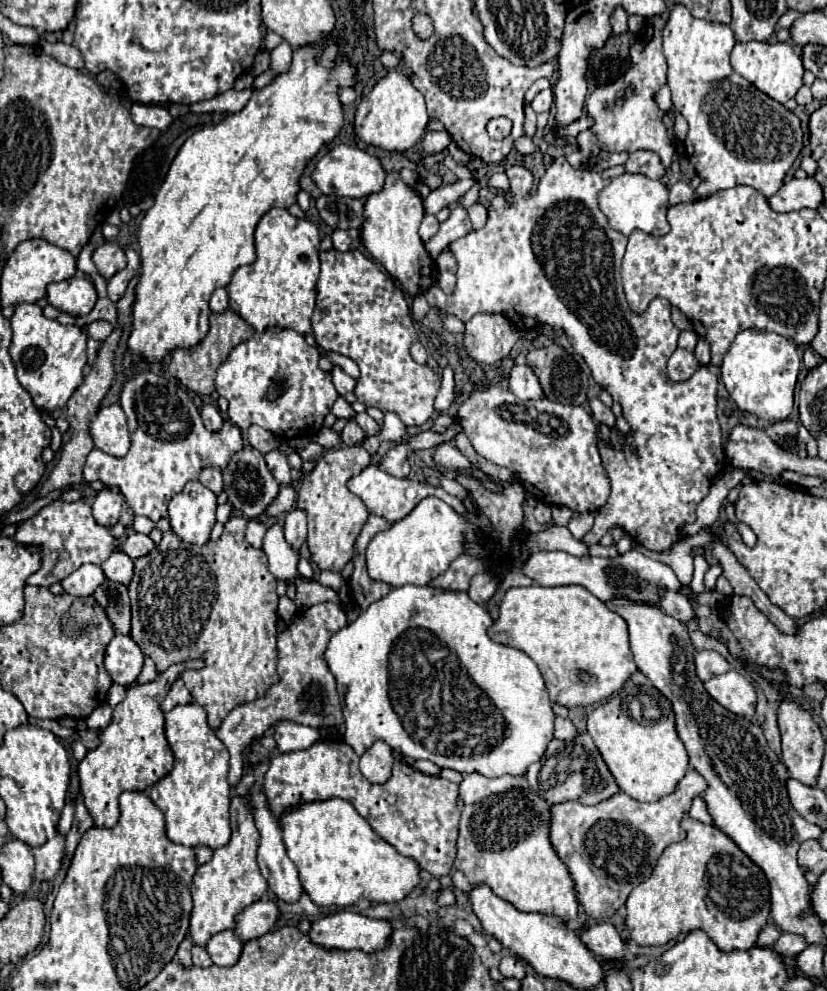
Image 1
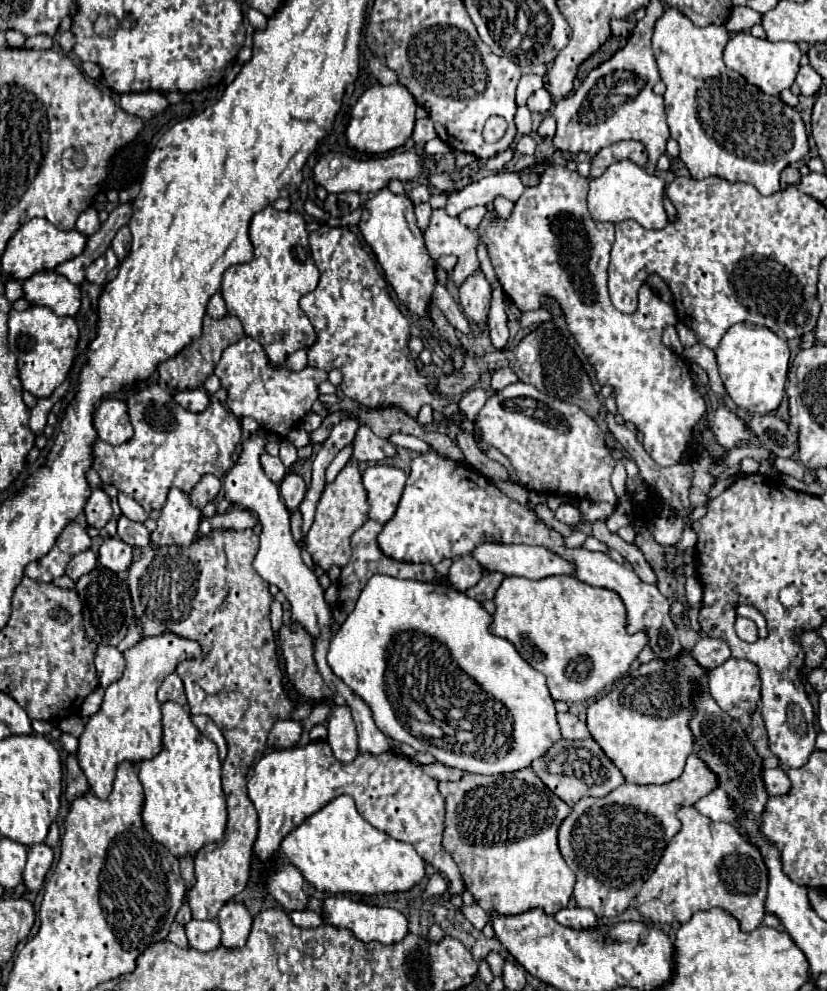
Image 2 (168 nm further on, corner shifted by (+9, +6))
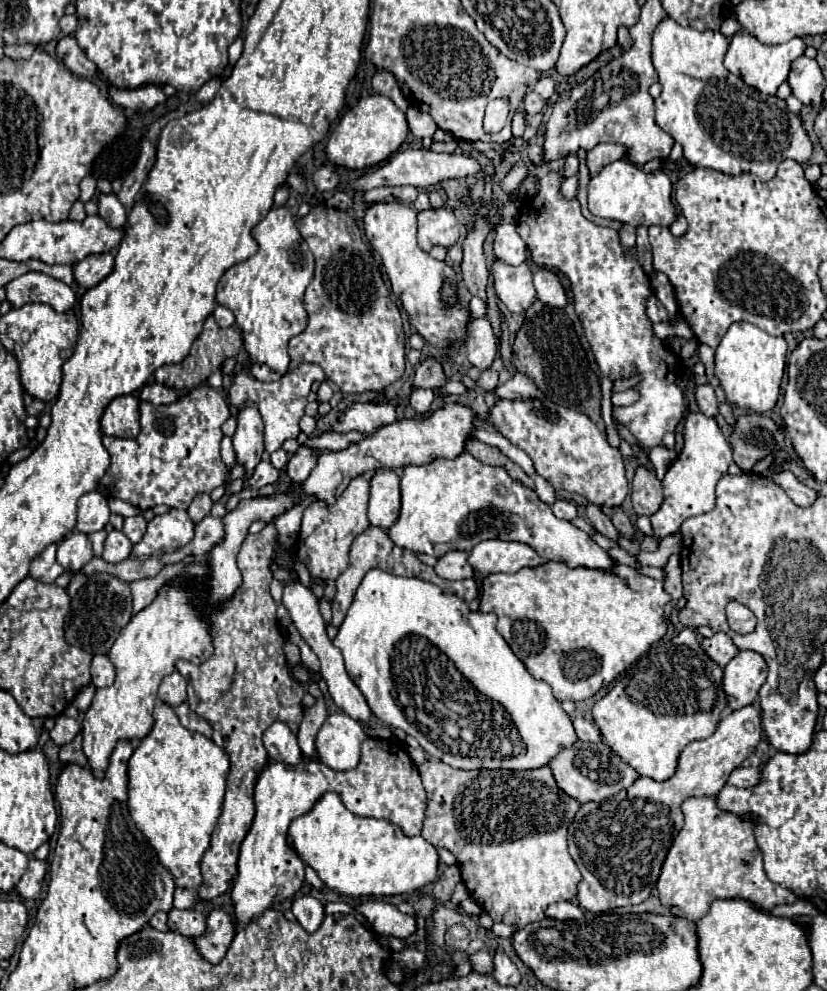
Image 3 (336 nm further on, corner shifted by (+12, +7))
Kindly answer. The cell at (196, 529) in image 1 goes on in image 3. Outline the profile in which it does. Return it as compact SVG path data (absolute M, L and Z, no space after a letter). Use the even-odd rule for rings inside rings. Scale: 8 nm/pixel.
M173 507L149 521L147 533L139 543L133 545L131 555L147 557L175 551L193 539L193 527L195 525L189 519L187 511Z

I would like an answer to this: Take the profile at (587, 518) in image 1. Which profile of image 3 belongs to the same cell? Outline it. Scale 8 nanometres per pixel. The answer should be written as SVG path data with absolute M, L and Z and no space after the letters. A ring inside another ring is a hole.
M555 501L551 509L553 509L553 515L557 519L571 521L573 517L577 517L577 505L573 501Z

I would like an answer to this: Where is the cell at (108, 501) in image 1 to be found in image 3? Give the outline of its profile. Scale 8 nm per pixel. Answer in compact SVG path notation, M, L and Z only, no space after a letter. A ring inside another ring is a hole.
M91 491L91 493L85 493L81 499L79 499L79 511L77 511L77 531L81 533L95 533L95 531L101 531L107 523L109 523L109 505L107 505L107 499L97 493L97 491Z

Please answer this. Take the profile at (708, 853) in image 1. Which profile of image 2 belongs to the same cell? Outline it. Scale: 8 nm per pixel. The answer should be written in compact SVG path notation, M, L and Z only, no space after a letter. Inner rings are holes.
M694 806L680 808L678 818L682 830L670 840L660 864L636 898L642 916L650 924L684 924L700 910L722 908L740 920L742 930L750 932L760 926L766 914L768 868L758 846L746 840L734 824L714 822Z

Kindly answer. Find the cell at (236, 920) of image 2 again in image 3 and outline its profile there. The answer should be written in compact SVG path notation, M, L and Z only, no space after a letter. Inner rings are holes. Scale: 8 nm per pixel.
M213 909L207 917L207 931L199 939L195 939L195 945L209 963L219 963L233 943L233 937L235 919L223 909Z

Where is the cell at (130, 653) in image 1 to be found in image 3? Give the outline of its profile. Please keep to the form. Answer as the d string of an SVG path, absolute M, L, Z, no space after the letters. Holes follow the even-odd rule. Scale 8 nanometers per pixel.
M95 655L91 663L91 677L95 687L109 687L115 679L115 665L107 655Z

